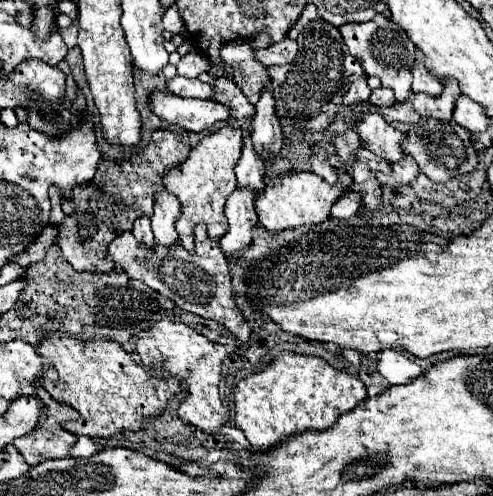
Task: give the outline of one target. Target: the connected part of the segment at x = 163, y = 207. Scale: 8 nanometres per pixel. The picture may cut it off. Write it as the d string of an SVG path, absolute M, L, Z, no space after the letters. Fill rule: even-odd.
M167 189L155 193L155 213L151 217L151 227L157 243L169 247L179 243L179 235L175 223L181 215L181 203Z

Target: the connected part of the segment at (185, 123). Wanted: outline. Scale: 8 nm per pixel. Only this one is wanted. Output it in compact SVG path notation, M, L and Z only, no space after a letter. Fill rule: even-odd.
M167 93L151 95L151 109L163 121L177 123L189 131L205 131L219 121L229 121L233 115L229 107L211 99L183 99Z

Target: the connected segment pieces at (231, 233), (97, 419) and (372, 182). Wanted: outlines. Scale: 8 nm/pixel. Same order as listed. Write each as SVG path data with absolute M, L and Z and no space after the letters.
M235 189L227 199L225 217L229 219L229 229L221 237L219 247L227 257L237 257L251 245L251 231L257 225L253 193Z
M63 333L45 335L39 351L45 359L53 363L59 373L59 383L41 381L49 395L65 405L79 411L79 421L73 423L75 435L87 435L91 439L107 439L123 431L141 431L143 423L151 417L159 417L165 405L181 392L177 379L155 379L137 365L127 351L115 341L93 339L81 341L79 337L69 337Z
M361 149L359 151L359 163L353 165L351 175L353 175L353 191L363 195L363 205L369 211L377 211L381 209L381 183L377 181L377 173L389 173L391 165L373 155L369 149Z

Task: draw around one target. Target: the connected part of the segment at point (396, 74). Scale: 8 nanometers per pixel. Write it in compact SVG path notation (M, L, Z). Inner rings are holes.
M377 13L367 23L347 23L339 31L345 39L345 45L349 47L349 53L355 59L359 59L365 73L369 77L371 75L379 77L381 85L391 89L399 103L405 103L409 99L409 95L413 93L411 91L411 79L413 79L411 67L415 63L415 51L417 51L417 47L409 39L409 35L405 35L405 31L401 31L401 27L397 27L397 23L393 23L389 17L385 17L381 13Z

